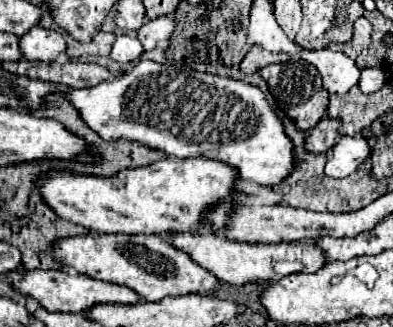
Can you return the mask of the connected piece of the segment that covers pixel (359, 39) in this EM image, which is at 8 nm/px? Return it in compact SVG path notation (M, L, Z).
M364 17L356 20L354 23L354 37L350 43L344 43L344 45L328 45L326 49L330 51L342 51L346 53L350 59L356 59L360 55L360 51L368 47L371 43L372 25L368 23Z

